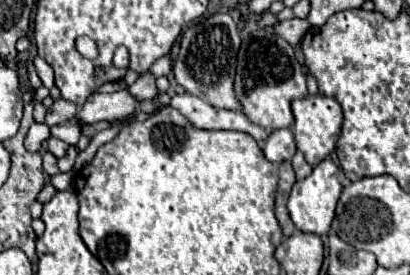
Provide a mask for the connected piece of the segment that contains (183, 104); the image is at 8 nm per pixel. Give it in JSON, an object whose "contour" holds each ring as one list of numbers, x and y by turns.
{"contour":[[190,93,174,95,170,105,178,109,198,129,234,129,252,135,260,145,264,141,264,129,254,125,242,111,216,109,208,101]]}

